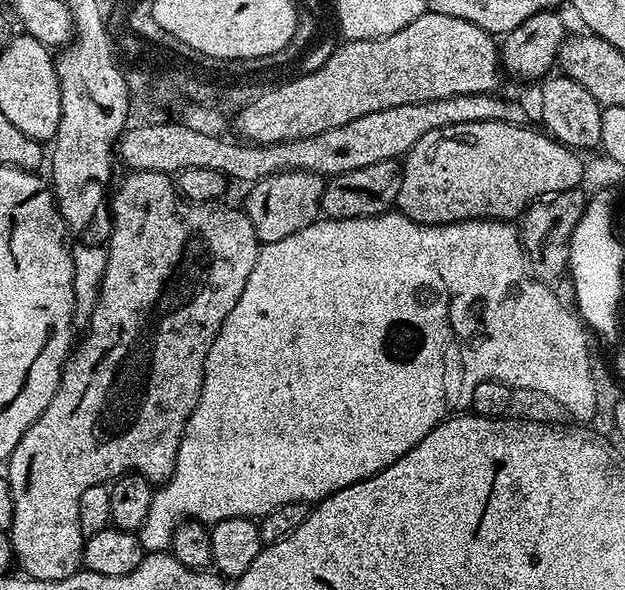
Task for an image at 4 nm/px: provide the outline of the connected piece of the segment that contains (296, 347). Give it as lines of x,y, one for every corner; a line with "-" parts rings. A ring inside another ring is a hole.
390,209
384,211
381,215
364,215
363,217
351,217
350,219
318,217
313,222
308,223
303,229
291,233
291,237
283,237
283,241
271,241
264,244
257,252
255,269
251,269
251,277
247,277
247,285
243,285
243,293
239,293
239,301
235,301
235,309
231,309
231,313
227,313
227,317
215,337
215,341
207,353
201,396
185,426
185,432
179,445
179,453
175,457
175,469
171,473
169,480
160,484
154,490
151,510
147,512
147,521
142,525
139,532
141,548
147,553
165,551
172,544
175,529
178,523
182,521
193,520
198,523
212,525
231,517
243,517
244,519
260,517
271,513
271,509
279,509
279,505
287,505
288,503
316,505
329,495
334,495
339,489
347,489
347,485
355,485
359,481
370,479
373,475
377,475
383,469
390,467
395,461
399,461
399,457
403,457
415,444
423,441
423,437
427,437
427,433
431,433
431,429
435,429
440,423
445,422
446,419
464,412
473,402
475,385
479,385
483,381
494,379
500,383
506,383
509,387
541,388
547,394
560,399
561,403
566,403
574,413
580,413
581,416
591,414
595,410
595,405
599,402
597,383
593,380
593,363
589,360
589,337
591,338
591,335
585,323
573,311
572,313
569,312
561,304
560,297
553,291
556,290
550,284
542,283
540,279
531,274
530,268
527,266
525,249
521,245
521,236
518,228
512,222
503,219
481,218
467,219
458,223
416,223
401,214
400,210

